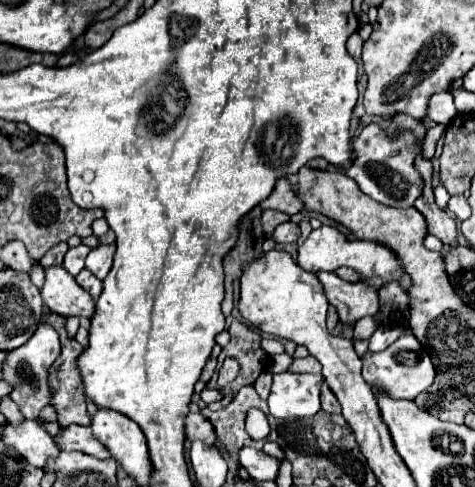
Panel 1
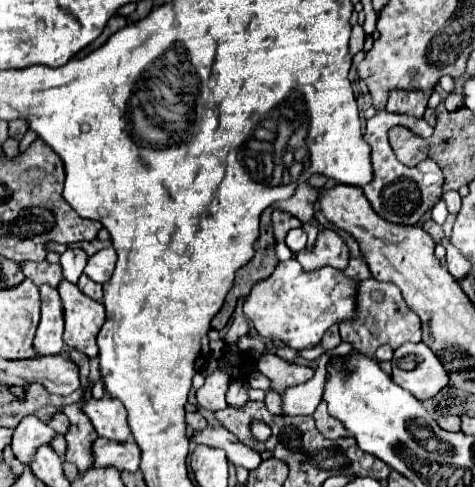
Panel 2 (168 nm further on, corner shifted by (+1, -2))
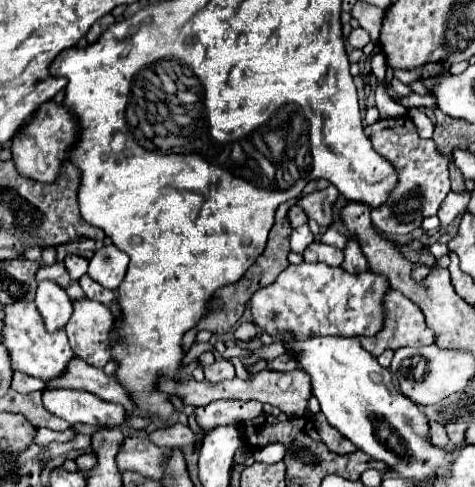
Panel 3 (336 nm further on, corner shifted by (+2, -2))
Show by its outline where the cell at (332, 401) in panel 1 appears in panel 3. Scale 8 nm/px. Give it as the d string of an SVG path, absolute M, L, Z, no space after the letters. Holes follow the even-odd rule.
M317 414L317 416L315 416L315 428L317 428L321 440L327 444L327 448L329 448L331 452L335 452L335 454L351 454L351 452L357 450L355 446L351 446L351 442L347 442L347 438L343 438L343 436L327 422L327 418L323 418L323 414Z

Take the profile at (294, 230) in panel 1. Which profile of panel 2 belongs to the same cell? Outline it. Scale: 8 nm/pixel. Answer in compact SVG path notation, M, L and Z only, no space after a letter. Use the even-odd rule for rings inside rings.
M292 228L286 236L286 246L292 252L300 252L306 246L306 232L302 228Z

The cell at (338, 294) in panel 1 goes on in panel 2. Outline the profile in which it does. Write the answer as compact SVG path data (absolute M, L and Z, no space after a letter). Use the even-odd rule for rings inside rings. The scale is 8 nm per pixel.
M368 278L364 282L358 282L356 316L340 322L340 336L344 342L350 342L358 352L372 358L382 344L398 348L406 342L420 342L420 318L412 310L408 310L400 290L394 284Z

